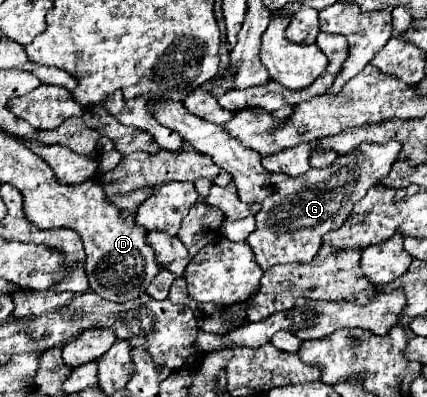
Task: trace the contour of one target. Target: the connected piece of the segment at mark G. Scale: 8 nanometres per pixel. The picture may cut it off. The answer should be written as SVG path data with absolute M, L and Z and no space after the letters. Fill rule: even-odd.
M161 102L161 106L151 104L149 110L163 126L179 132L195 150L211 156L223 170L229 170L241 201L261 203L261 210L255 216L257 230L247 238L261 270L269 270L275 264L311 262L321 248L323 236L345 224L355 202L359 202L373 184L379 184L389 174L401 152L401 142L387 142L385 146L363 142L357 146L357 154L339 156L333 166L311 168L303 176L269 174L261 166L259 152L241 146L241 142L229 136L221 126L189 114L181 102Z

